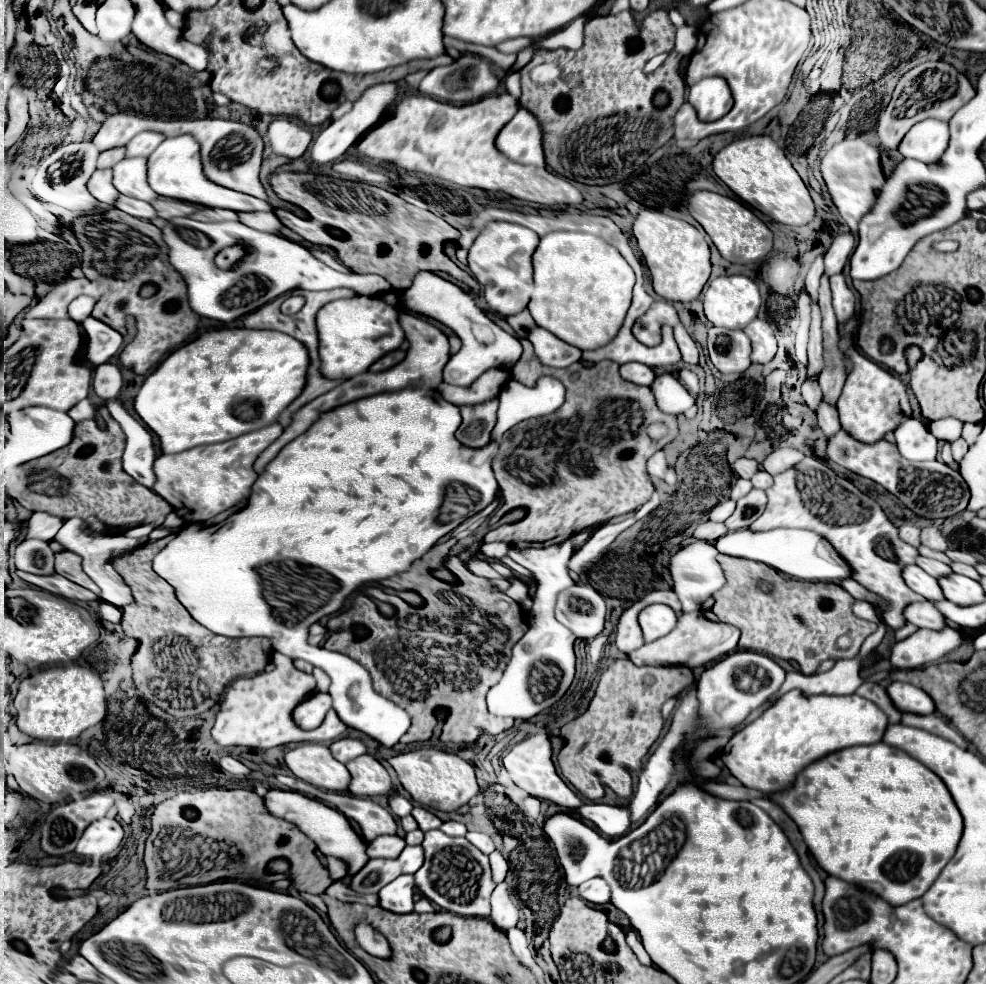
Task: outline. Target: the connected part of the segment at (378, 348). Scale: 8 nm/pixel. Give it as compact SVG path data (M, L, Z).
M352 296L334 300L318 310L316 316L320 342L320 376L326 380L348 380L366 372L378 358L400 348L406 340L400 326L400 312L378 296Z

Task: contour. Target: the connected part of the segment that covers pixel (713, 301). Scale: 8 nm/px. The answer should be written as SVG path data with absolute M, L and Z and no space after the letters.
M720 276L704 294L704 314L714 326L746 328L758 314L762 300L748 276Z

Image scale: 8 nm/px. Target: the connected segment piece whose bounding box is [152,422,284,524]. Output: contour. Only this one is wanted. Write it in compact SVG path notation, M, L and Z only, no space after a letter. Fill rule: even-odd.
M274 422L266 428L242 434L234 440L218 442L212 446L196 446L192 450L186 450L184 454L162 454L154 462L158 480L152 490L160 494L166 502L170 502L176 514L184 518L186 524L206 522L216 514L232 508L250 494L250 488L258 478L258 474L252 468L254 460L276 438L280 438L282 432L284 428L278 422Z

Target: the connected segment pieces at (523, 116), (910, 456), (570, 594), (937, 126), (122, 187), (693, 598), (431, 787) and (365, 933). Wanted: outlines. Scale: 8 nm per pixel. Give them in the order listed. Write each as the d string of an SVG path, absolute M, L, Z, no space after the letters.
M520 108L512 122L508 122L500 130L496 138L496 148L518 164L546 166L538 120L524 108Z
M908 418L894 430L898 452L906 460L934 460L938 450L938 440L930 434L922 420Z
M576 584L558 596L556 618L578 638L590 640L604 630L606 602L588 584Z
M922 120L908 130L908 134L902 138L898 152L904 158L914 158L920 162L938 162L942 154L948 148L950 130L948 122L942 120Z
M126 156L114 166L114 186L120 194L152 202L158 194L148 186L147 160L144 156Z
M696 540L672 556L670 560L670 574L674 580L672 590L678 594L684 610L696 610L696 606L702 606L706 598L710 598L714 592L718 592L724 586L726 578L722 574L716 556L718 556L716 546L706 540Z
M420 748L420 750L412 750L406 754L388 758L388 762L396 770L404 790L412 796L414 802L418 802L424 808L454 812L460 806L468 804L470 798L478 794L474 768L466 760L458 758L456 754L442 752L438 748Z
M360 924L356 926L356 938L360 942L360 946L370 952L372 956L378 958L390 958L390 946L386 942L386 938L382 938L376 930L372 930L368 924Z

